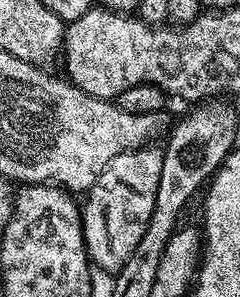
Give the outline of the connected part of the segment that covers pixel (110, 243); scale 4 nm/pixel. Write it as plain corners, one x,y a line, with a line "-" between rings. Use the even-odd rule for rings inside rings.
158,146
133,148
112,158
90,191
85,193
80,208
82,229
86,253
95,269
103,268
109,274
116,274
124,262
128,262
132,250
136,250
140,238
144,238
144,230
148,230
148,218
152,218
152,206
156,206
156,186
160,186
163,154
161,147
154,147

